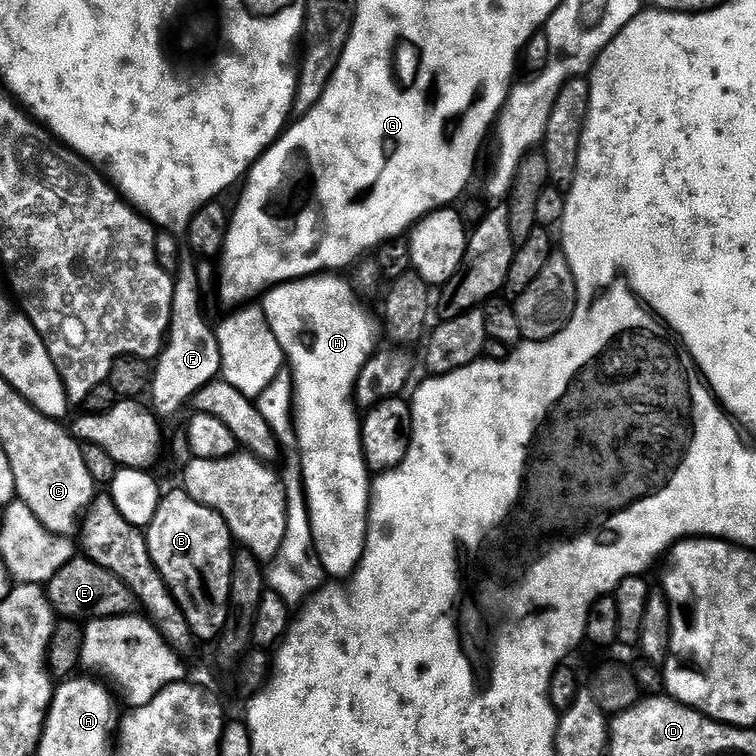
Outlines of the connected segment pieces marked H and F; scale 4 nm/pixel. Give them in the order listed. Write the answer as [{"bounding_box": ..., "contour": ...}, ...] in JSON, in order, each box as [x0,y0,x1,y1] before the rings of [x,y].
[{"bounding_box":[262,274,378,578],"contour":[[[317,274],[277,284],[263,293],[262,307],[284,348],[287,363],[296,367],[294,416],[298,421],[298,448],[304,451],[304,488],[313,504],[310,532],[313,537],[323,536],[318,555],[326,572],[331,577],[346,578],[357,573],[367,555],[374,476],[364,456],[362,416],[354,397],[358,378],[368,359],[376,355],[378,345],[376,324],[369,309],[357,296],[355,287],[340,276],[343,275]]]},{"bounding_box":[150,256,222,420],"contour":[[[190,256],[176,274],[175,302],[169,339],[161,352],[150,389],[151,407],[157,417],[166,420],[178,415],[200,391],[207,389],[221,375],[222,356],[217,329],[208,322],[204,312],[204,288],[214,274],[209,259]]]}]

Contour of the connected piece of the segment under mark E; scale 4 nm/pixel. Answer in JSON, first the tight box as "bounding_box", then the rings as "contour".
{"bounding_box":[46,554,138,622],"contour":[[[83,554],[66,562],[66,566],[62,566],[62,570],[58,570],[58,574],[54,574],[52,581],[47,584],[46,591],[57,617],[77,622],[126,616],[138,604],[136,595],[122,578],[118,578],[118,574],[106,570],[98,562]]]}

